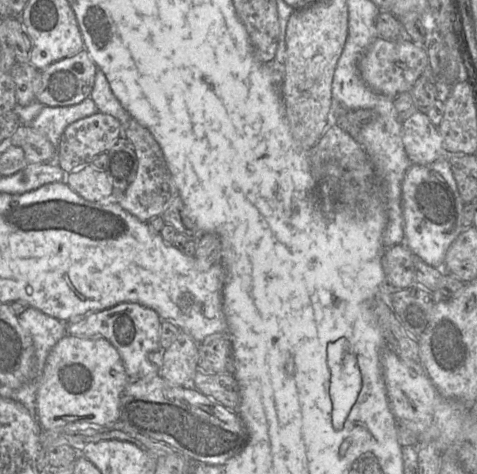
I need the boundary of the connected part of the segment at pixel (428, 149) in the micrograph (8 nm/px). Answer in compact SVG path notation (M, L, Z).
M417 109L402 122L402 139L411 164L427 165L446 155L443 139L437 127L432 124L423 110Z

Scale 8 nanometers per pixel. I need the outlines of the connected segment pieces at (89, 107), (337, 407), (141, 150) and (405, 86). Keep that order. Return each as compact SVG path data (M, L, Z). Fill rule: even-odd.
M90 97L72 106L44 106L30 126L41 132L58 148L62 133L70 124L97 112L99 112L98 108Z
M339 339L329 344L328 365L331 371L332 424L339 431L344 427L362 385L355 359L347 352L347 340Z
M130 119L122 128L122 136L127 138L133 145L137 157L137 172L135 179L123 192L115 192L118 204L131 215L142 222L160 216L171 202L178 197L178 190L168 169L163 152L150 133L150 131Z
M378 37L359 61L359 71L364 82L374 91L391 98L411 88L429 64L426 50L410 39L385 40Z

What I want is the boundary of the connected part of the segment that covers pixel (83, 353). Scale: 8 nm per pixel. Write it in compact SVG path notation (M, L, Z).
M66 335L51 349L37 395L36 419L43 430L84 430L92 426L115 424L120 419L120 398L130 378L116 347L103 336Z

